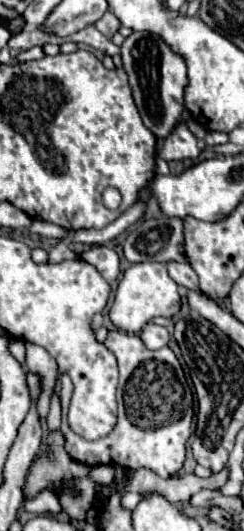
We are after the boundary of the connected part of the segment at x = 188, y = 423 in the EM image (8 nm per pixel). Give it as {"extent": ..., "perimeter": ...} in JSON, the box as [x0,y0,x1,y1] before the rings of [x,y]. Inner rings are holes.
{"extent":[60,331,194,477],"perimeter":[[[110,331],[106,347],[114,353],[120,369],[120,393],[126,417],[118,417],[114,429],[98,441],[88,441],[76,435],[68,421],[68,403],[72,397],[72,381],[68,373],[60,375],[60,399],[62,399],[62,425],[60,431],[66,437],[66,451],[74,461],[80,461],[88,467],[94,465],[120,465],[128,469],[146,467],[160,477],[172,477],[180,471],[186,455],[186,443],[192,435],[194,419],[194,391],[188,385],[182,365],[170,347],[150,351],[144,347],[142,339],[134,333]],[[156,361],[162,365],[162,371],[138,371],[142,363]]]}

